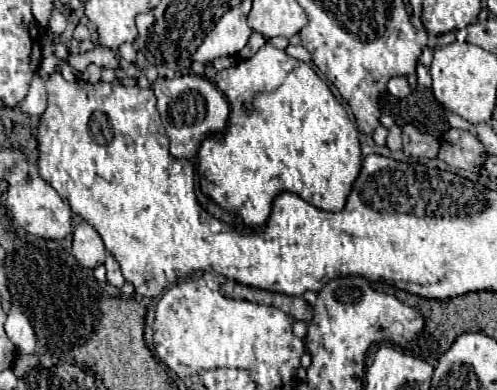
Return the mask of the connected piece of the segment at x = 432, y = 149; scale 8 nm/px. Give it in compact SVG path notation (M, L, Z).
M403 126L403 152L413 158L435 158L439 152L439 140L419 132L415 126Z

